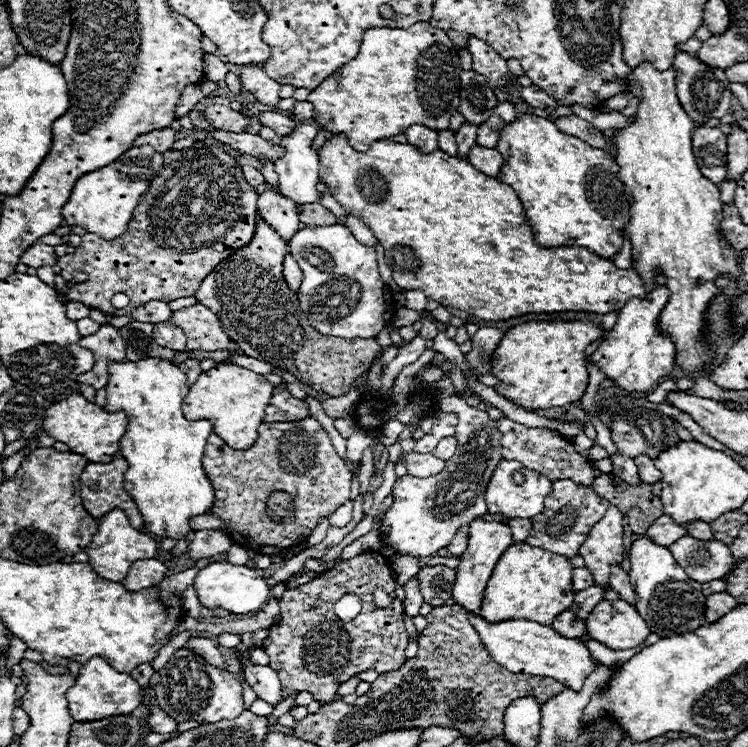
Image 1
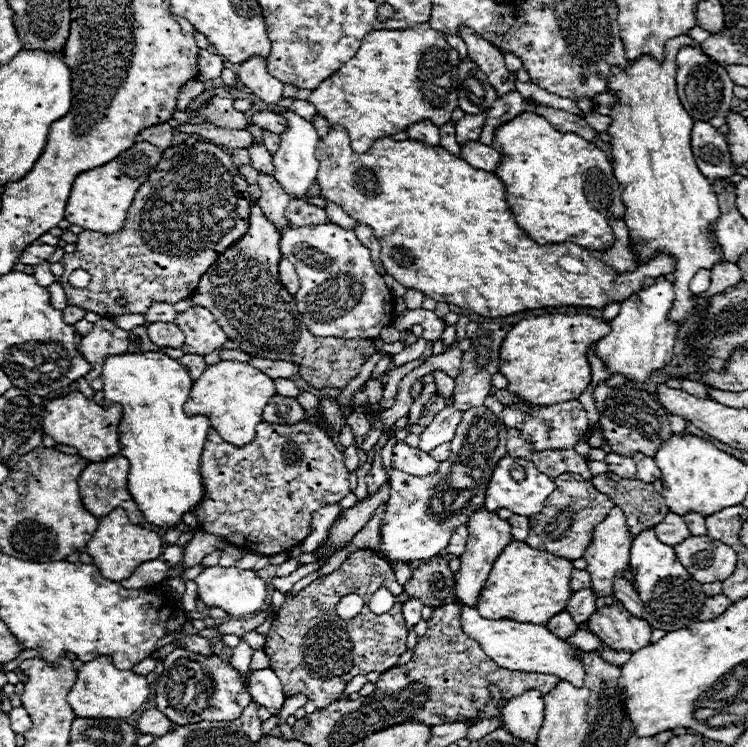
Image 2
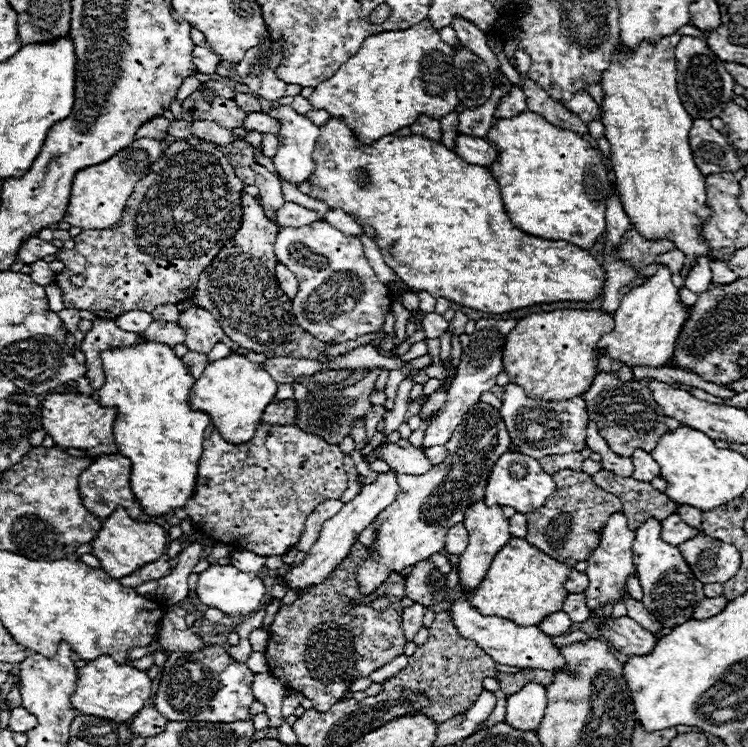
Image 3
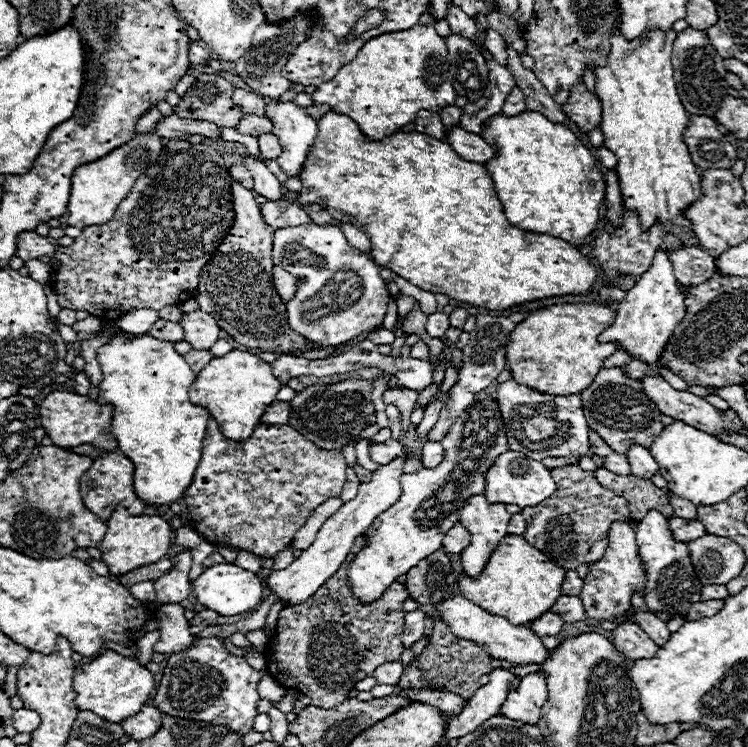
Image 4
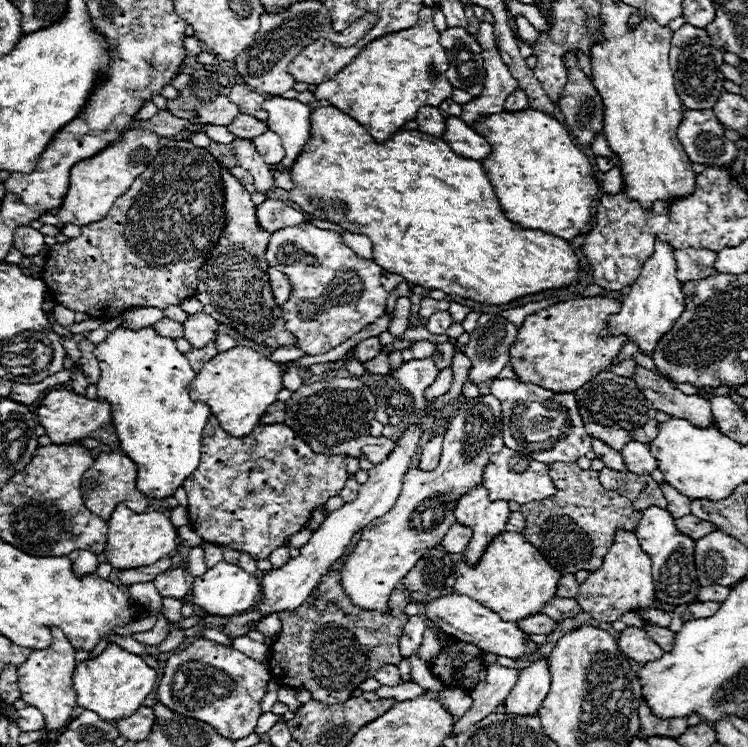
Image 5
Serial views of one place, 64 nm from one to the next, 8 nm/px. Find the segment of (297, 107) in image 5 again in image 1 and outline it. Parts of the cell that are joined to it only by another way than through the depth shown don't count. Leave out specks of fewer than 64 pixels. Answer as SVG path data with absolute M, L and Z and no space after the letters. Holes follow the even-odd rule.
M296 122L294 132L290 136L282 138L282 146L286 148L284 158L274 164L276 166L276 172L278 172L278 186L280 186L282 194L286 198L290 198L292 202L296 202L296 206L316 204L320 200L320 192L316 190L316 184L320 182L320 176L318 176L320 162L318 162L318 154L312 152L312 148L310 148L316 134L318 134L318 130L312 124Z

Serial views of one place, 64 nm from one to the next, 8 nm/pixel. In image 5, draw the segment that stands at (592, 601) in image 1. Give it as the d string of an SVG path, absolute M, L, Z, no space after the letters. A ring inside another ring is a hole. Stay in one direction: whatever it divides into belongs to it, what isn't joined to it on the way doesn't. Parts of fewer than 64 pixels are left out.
M554 598L548 602L548 606L542 610L542 614L548 614L554 620L570 620L582 612L576 598Z

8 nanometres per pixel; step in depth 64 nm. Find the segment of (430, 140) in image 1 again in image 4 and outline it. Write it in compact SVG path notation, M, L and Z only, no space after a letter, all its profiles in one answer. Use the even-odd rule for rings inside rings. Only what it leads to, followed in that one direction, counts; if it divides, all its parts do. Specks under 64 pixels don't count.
M420 110L416 120L414 120L414 130L420 132L420 134L428 134L432 138L438 138L438 140L444 140L446 138L446 130L444 130L444 124L440 122L440 116L434 114L434 112L428 112L428 110Z

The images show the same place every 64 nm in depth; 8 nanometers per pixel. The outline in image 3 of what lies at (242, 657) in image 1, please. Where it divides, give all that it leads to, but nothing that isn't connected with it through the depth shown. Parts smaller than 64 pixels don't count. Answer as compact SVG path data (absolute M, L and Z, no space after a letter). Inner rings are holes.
M264 672L264 674L254 674L252 692L254 692L254 698L266 706L270 726L278 728L282 722L280 706L286 696L286 688L280 684L280 680L276 676L272 676L270 672Z

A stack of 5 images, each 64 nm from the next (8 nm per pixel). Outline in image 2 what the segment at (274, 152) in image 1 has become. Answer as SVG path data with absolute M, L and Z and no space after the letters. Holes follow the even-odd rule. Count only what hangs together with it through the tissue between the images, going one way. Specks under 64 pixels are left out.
M182 124L178 126L178 130L188 134L200 134L210 142L226 148L250 148L254 144L254 136L248 130L228 130L214 124Z

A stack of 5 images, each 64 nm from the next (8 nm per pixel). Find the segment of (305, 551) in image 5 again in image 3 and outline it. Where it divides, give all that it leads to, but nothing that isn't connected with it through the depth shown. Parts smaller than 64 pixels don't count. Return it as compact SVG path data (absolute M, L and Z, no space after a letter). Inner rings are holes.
M380 474L378 480L374 484L366 484L362 488L362 492L348 504L342 506L342 510L332 516L330 520L324 522L324 528L320 532L320 538L318 542L312 546L312 550L306 554L306 560L302 566L298 568L292 568L286 576L278 576L278 578L286 578L290 580L290 586L300 586L300 588L306 588L310 584L318 584L322 582L350 552L352 544L356 542L358 534L386 508L390 506L390 502L396 498L396 492L398 492L398 482L394 478L394 474Z

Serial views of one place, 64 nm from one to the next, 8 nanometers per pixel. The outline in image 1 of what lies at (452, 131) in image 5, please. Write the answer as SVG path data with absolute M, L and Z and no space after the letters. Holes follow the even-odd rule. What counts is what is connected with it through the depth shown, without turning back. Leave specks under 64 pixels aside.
M478 144L470 148L468 162L476 170L482 170L482 174L492 176L492 178L498 178L500 168L504 166L504 158L502 158L502 154L498 150L494 150L494 148L482 148Z

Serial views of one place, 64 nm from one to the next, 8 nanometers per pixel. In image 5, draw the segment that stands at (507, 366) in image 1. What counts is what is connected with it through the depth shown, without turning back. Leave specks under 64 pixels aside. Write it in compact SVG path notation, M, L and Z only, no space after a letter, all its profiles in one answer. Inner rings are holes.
M590 296L558 302L546 310L530 314L518 328L516 340L508 350L510 366L516 378L520 382L534 382L536 386L554 390L558 394L576 392L596 374L606 370L626 342L624 336L600 338L600 330L606 328L610 314L618 314L618 310L618 300Z

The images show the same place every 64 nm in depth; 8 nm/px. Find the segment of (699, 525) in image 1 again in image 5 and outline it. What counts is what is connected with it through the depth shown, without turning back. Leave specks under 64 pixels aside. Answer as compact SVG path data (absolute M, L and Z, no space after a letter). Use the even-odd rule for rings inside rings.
M662 484L662 494L666 494L668 510L674 518L682 518L682 514L690 514L690 500L674 490L670 484Z

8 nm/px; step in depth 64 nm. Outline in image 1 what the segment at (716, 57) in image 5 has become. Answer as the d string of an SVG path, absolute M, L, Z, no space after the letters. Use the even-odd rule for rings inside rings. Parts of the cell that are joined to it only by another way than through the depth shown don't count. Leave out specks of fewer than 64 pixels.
M688 52L676 54L674 68L676 68L676 94L680 100L680 106L694 122L704 122L708 118L722 118L728 114L732 92L728 90L728 80L724 70L710 68L702 64L696 56L690 56Z

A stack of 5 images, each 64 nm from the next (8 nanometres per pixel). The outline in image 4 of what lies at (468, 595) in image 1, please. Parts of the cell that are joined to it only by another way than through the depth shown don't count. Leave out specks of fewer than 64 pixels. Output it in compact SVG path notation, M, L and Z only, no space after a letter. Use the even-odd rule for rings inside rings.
M476 494L474 498L470 498L468 502L464 502L462 510L458 512L462 518L462 526L470 532L470 546L466 546L466 550L462 552L462 570L464 574L470 578L478 578L484 570L484 566L488 564L488 558L492 556L492 552L498 548L498 544L502 542L504 536L508 536L506 528L510 522L510 514L506 512L504 504L488 504L484 494Z

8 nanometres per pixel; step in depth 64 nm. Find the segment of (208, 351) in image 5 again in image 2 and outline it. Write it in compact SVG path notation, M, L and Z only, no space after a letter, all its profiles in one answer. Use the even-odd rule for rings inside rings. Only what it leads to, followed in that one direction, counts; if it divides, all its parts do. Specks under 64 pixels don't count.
M184 354L180 358L180 364L184 366L184 370L190 374L190 378L196 382L200 378L200 374L206 370L206 364L204 364L204 358L198 356L198 354Z

